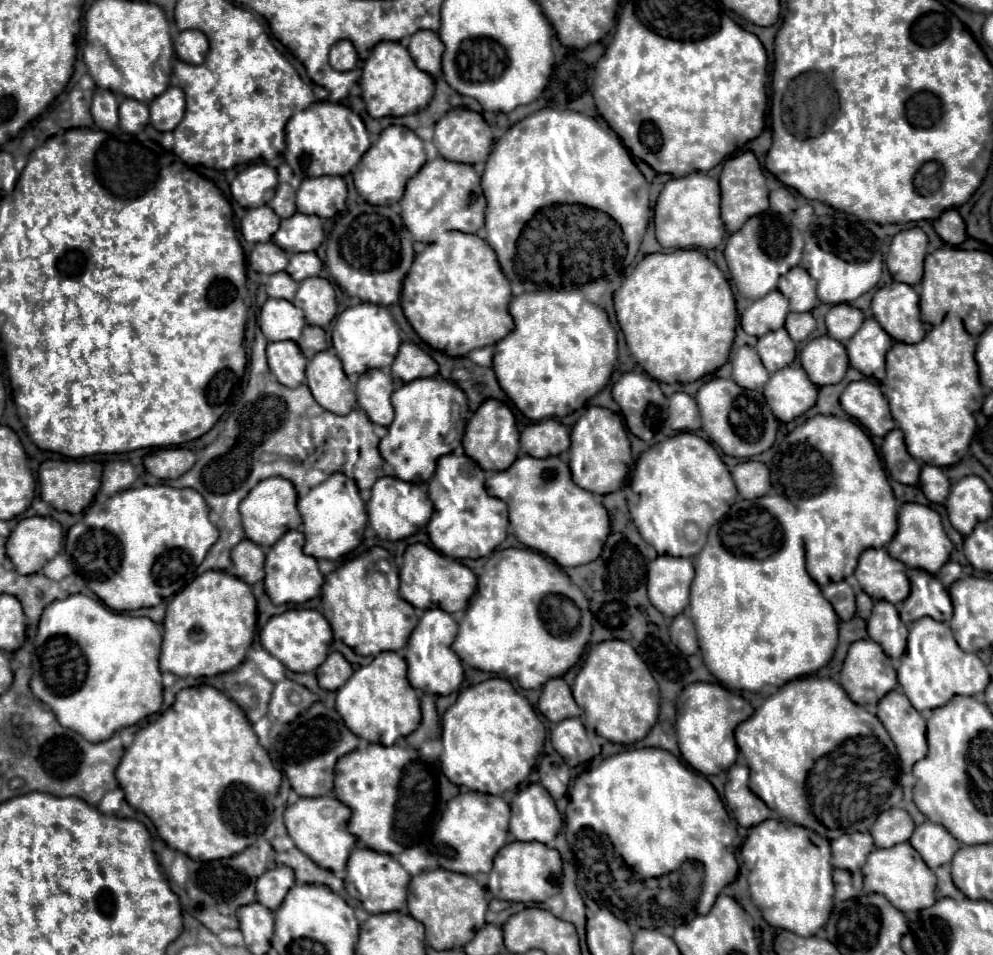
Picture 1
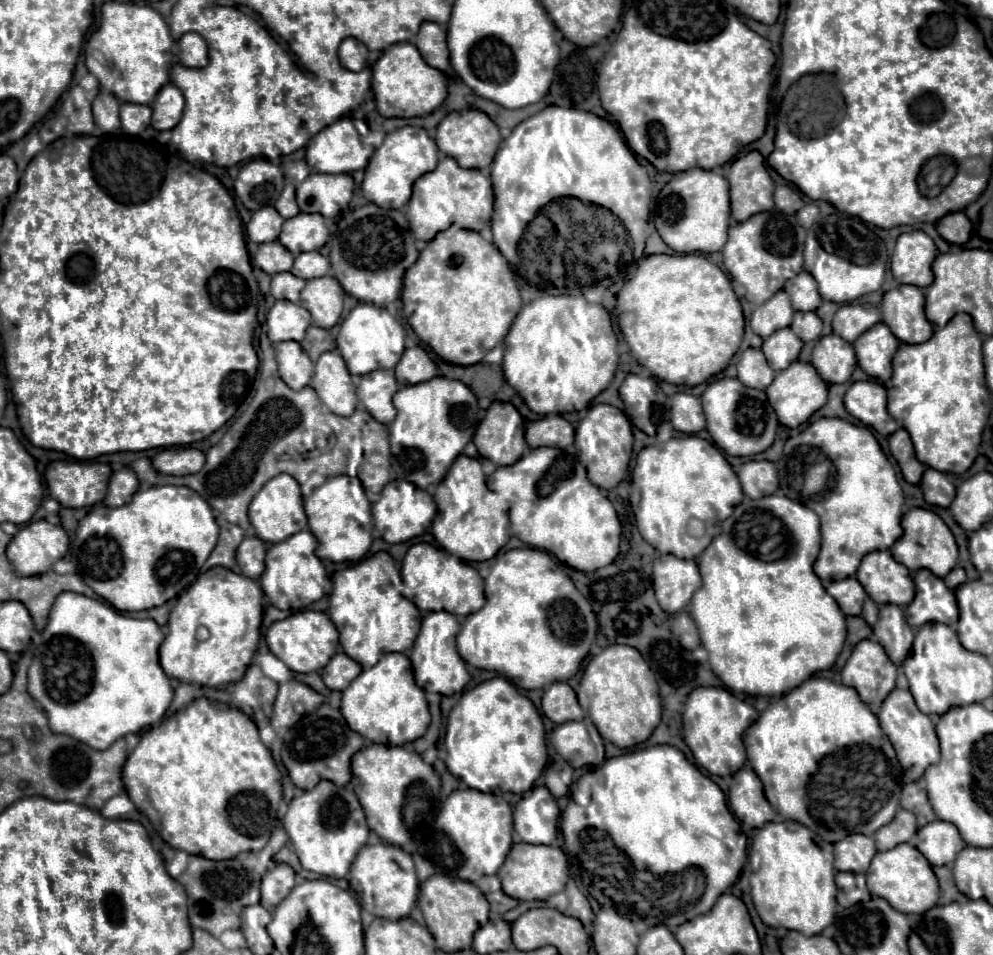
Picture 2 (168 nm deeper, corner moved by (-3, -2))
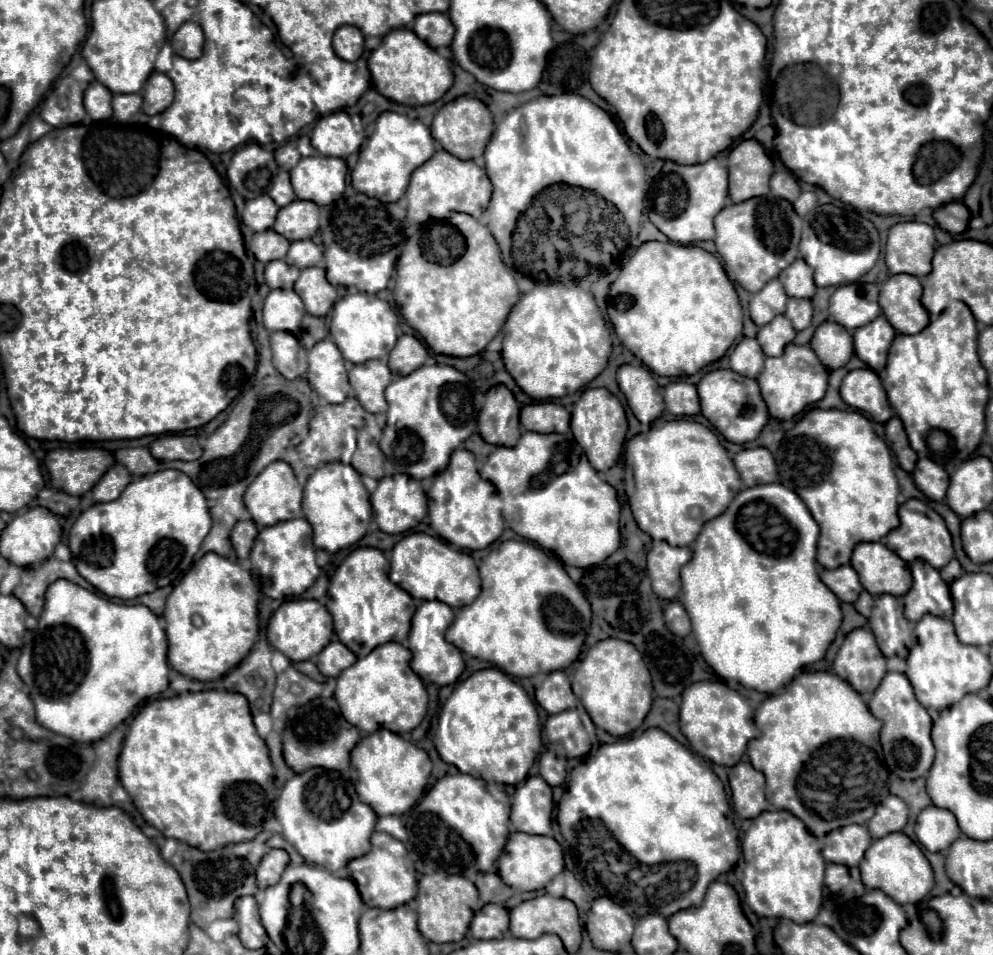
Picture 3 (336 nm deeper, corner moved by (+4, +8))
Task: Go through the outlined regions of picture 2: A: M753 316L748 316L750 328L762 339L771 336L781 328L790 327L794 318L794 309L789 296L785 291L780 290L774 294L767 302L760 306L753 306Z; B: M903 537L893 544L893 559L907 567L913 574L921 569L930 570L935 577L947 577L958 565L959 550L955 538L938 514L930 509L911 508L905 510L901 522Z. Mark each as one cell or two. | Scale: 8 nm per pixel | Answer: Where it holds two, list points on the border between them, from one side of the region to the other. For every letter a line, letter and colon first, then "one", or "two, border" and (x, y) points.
A: one
B: one

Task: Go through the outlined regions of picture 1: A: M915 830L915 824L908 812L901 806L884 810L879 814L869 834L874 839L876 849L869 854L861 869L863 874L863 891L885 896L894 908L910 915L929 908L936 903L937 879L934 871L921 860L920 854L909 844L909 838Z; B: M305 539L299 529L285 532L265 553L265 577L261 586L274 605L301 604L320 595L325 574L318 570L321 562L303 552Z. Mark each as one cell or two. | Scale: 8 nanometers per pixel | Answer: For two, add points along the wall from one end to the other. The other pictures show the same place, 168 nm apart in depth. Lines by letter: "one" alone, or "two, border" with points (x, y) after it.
A: two, border (908, 841), (892, 845), (876, 849)
B: one

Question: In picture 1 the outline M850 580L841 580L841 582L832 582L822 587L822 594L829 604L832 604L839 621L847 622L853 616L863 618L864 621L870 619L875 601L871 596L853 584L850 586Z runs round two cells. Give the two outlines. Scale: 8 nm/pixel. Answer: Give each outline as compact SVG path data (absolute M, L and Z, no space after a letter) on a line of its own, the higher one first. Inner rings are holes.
M841 580L841 582L832 582L822 587L822 594L829 604L832 604L839 621L847 622L856 615L855 591L853 584L850 586L850 580Z
M856 588L855 591L856 615L864 621L870 619L875 601L863 590Z

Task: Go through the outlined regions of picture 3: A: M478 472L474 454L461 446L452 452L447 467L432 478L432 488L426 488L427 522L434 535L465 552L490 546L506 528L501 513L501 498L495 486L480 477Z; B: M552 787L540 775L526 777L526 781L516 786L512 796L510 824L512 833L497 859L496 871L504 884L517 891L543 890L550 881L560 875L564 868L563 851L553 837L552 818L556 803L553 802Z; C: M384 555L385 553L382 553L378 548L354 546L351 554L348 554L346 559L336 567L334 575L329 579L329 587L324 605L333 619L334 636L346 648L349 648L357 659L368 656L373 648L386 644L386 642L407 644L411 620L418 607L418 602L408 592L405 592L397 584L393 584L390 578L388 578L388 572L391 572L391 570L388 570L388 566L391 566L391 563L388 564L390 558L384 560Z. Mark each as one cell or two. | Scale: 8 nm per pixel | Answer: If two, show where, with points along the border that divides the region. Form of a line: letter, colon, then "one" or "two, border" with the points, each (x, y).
A: one
B: two, border (512, 830), (532, 834), (552, 835)
C: one

